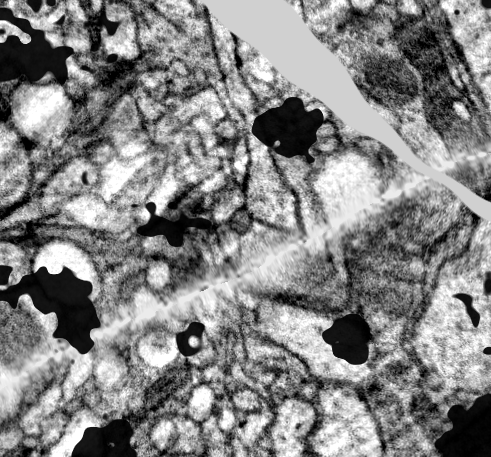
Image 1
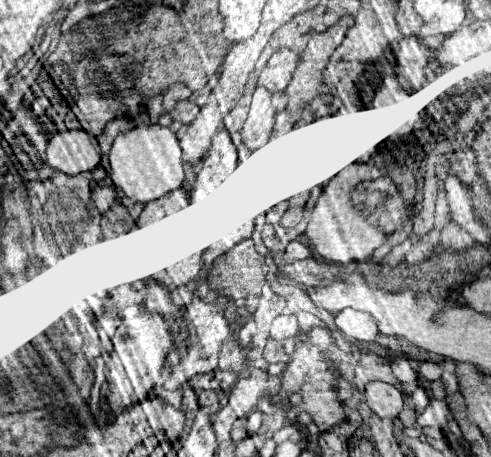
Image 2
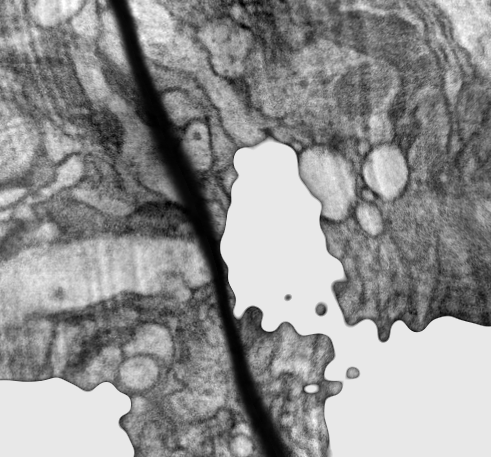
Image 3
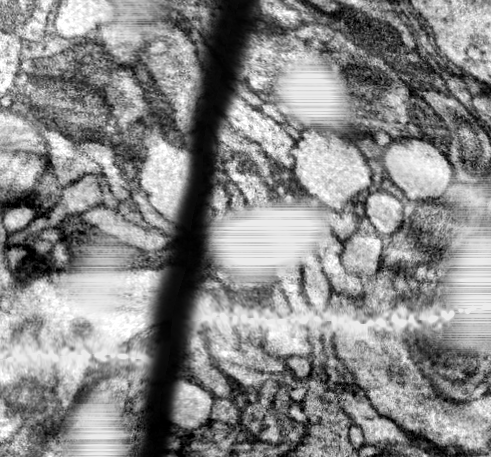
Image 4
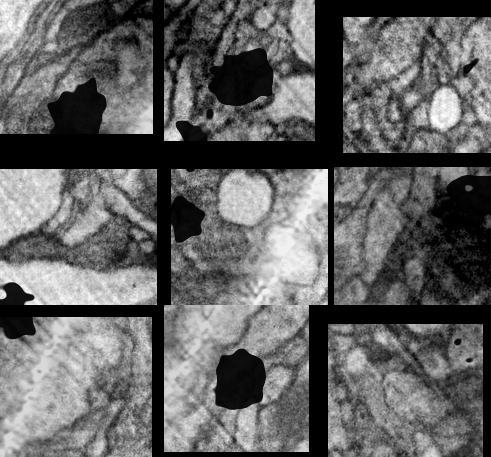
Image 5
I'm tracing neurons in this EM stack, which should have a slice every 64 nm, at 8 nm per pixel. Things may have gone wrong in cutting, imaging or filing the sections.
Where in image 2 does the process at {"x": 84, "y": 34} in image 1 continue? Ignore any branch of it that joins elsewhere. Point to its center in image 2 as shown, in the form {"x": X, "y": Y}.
{"x": 411, "y": 61}

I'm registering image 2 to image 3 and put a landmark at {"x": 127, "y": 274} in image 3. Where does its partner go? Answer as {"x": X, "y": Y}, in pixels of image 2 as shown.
{"x": 401, "y": 321}

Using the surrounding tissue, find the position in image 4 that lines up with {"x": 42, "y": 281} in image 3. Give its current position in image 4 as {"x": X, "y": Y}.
{"x": 64, "y": 316}

